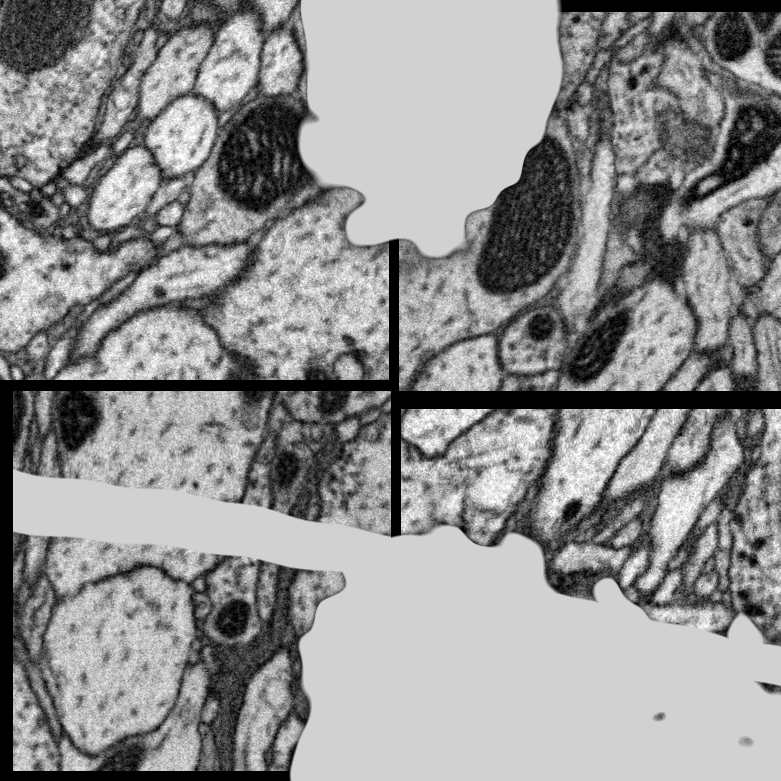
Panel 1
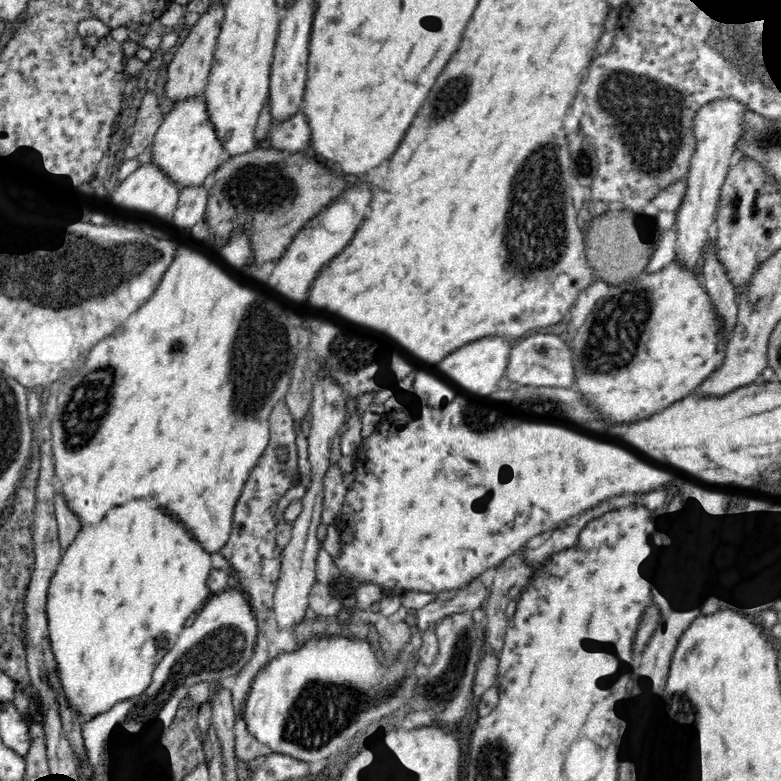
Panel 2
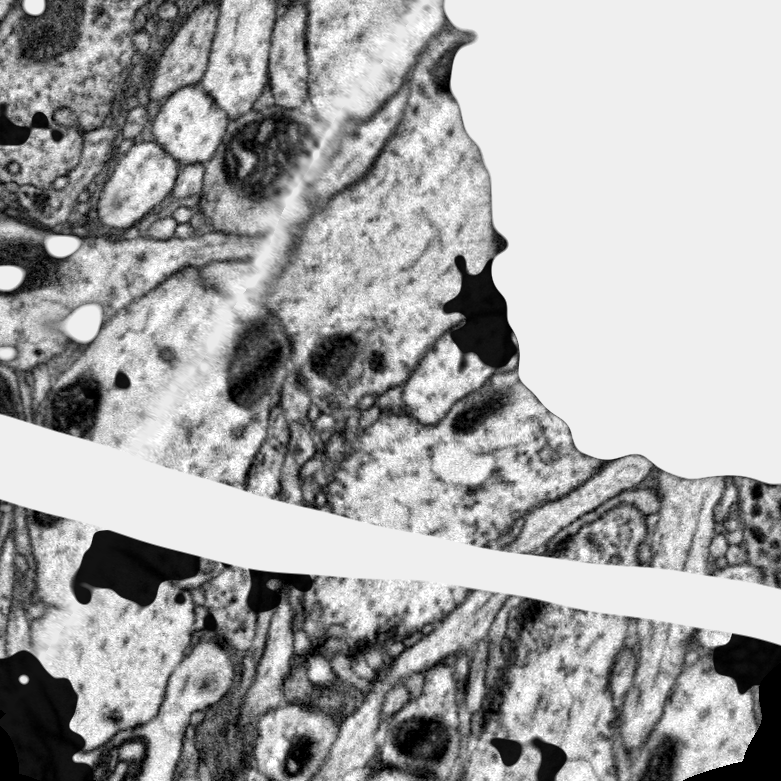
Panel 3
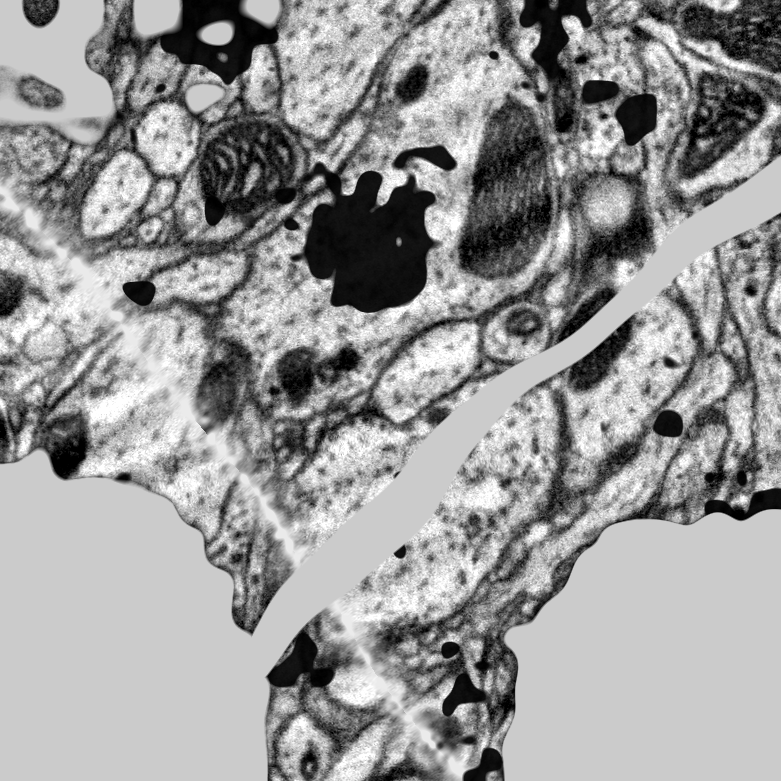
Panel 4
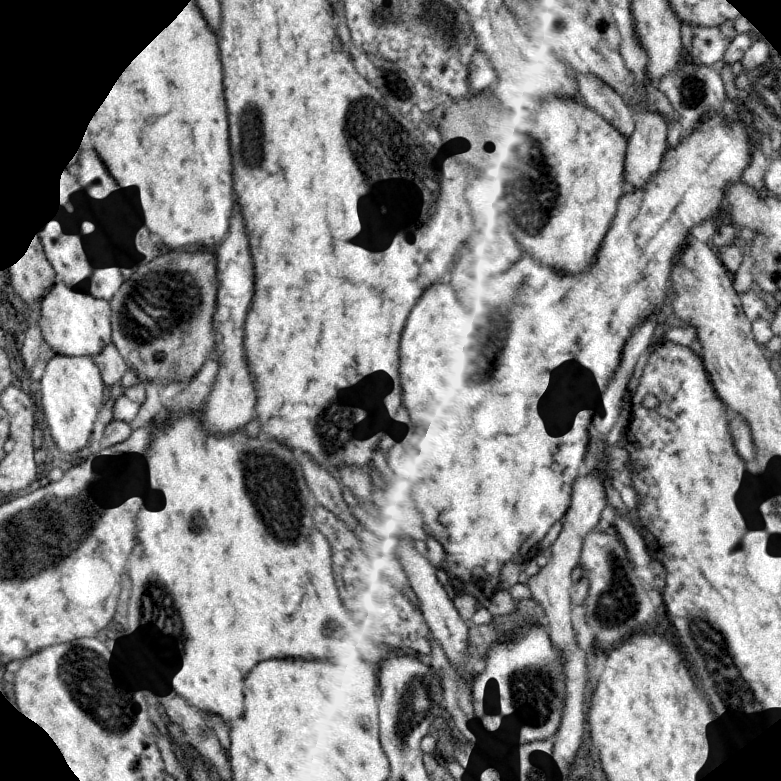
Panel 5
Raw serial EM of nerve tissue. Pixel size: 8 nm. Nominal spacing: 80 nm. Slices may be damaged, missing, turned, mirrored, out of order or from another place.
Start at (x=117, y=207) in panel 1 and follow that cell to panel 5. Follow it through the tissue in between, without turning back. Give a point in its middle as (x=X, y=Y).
(x=72, y=391)

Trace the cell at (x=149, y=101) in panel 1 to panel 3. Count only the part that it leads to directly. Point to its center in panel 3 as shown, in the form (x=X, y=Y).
(x=185, y=61)

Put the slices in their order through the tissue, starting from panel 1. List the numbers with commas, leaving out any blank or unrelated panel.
1, 4, 3, 5, 2

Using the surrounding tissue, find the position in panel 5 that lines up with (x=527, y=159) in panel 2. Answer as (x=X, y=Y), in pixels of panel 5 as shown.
(x=351, y=119)

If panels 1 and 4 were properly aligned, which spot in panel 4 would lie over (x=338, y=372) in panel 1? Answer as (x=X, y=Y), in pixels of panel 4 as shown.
(x=317, y=372)

